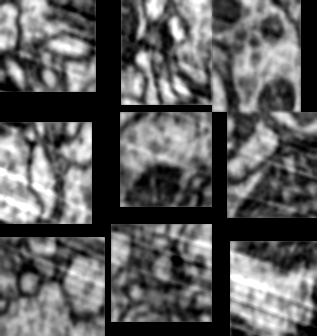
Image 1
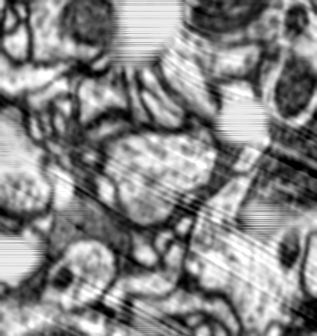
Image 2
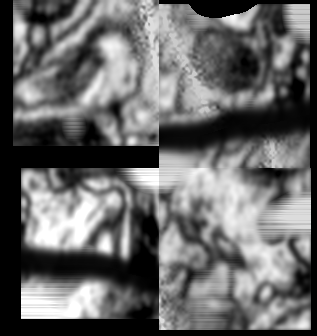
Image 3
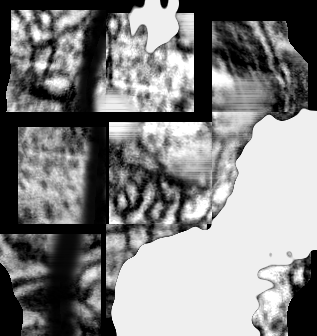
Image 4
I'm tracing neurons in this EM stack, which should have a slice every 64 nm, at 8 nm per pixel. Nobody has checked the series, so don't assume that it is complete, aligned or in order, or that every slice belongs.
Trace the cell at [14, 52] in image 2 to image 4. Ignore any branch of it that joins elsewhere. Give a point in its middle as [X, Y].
[42, 58]

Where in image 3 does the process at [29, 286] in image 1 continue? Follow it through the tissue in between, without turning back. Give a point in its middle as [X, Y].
[38, 37]

